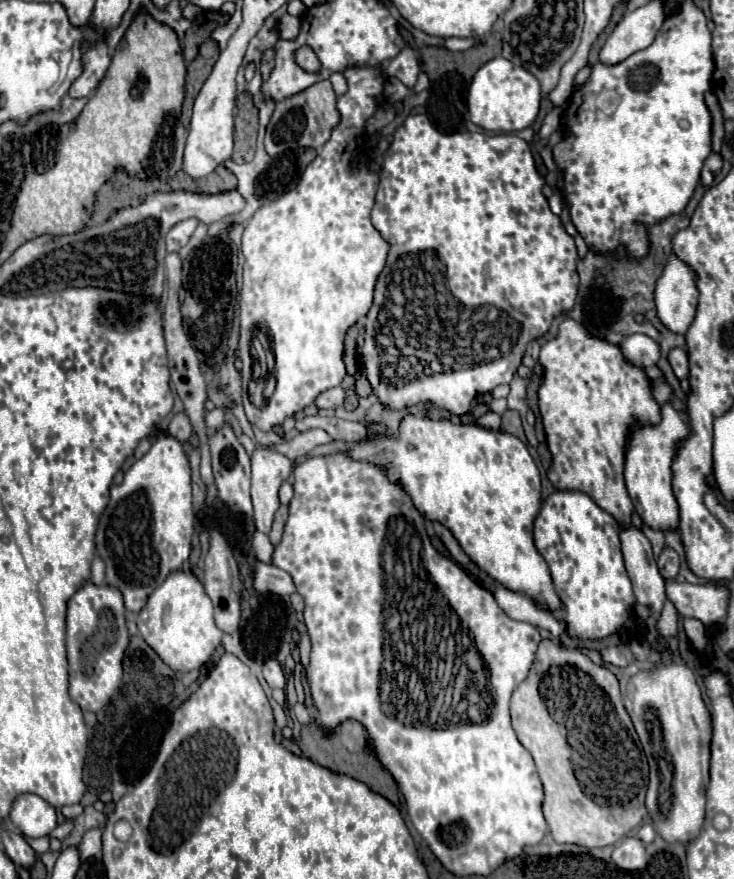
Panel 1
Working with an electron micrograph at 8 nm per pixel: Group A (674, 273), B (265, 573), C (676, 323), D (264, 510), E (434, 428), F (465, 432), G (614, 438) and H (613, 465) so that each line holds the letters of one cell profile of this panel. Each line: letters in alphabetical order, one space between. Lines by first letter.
A C
B
D
E F
G H

